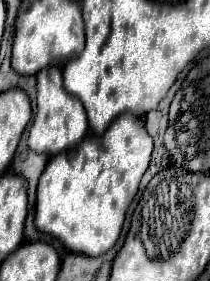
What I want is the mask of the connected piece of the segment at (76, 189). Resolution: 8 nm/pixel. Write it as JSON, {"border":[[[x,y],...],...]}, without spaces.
{"border":[[[124,113],[112,121],[102,137],[88,135],[70,155],[54,155],[38,181],[36,227],[60,239],[74,253],[104,255],[118,241],[126,209],[150,165],[150,153],[152,141],[142,119]]]}

